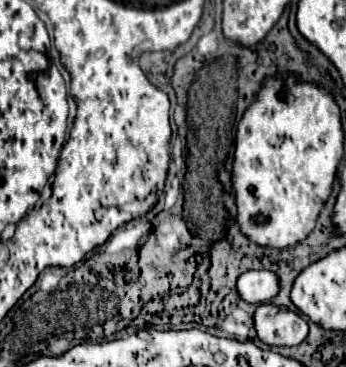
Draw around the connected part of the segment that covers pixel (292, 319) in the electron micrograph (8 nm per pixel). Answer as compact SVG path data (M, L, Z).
M261 303L257 307L255 329L259 339L267 345L299 345L309 333L303 315L273 303Z

